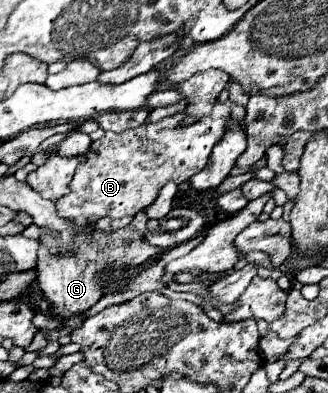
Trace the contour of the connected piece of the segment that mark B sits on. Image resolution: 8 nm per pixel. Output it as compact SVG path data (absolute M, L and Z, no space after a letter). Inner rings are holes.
M231 100L217 102L209 116L203 116L191 126L167 126L167 118L163 118L121 134L105 132L103 138L91 142L85 164L75 172L71 192L57 204L59 214L81 226L85 222L97 222L103 216L123 218L145 210L169 180L181 184L205 168L213 146L225 134L231 106Z

